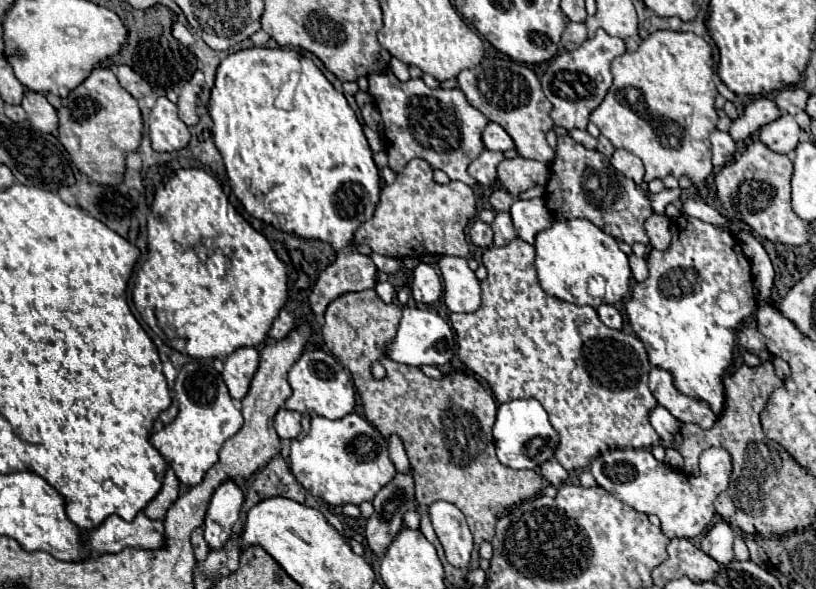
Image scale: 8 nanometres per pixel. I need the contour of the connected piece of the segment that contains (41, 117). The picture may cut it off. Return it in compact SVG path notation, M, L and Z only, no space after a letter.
M26 89L24 99L22 99L22 107L28 113L28 121L36 131L54 133L58 129L56 109L46 101L46 97L42 93Z

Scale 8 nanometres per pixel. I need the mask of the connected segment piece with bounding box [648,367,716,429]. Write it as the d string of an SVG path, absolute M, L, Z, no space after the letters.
M654 367L650 371L648 387L650 387L652 395L656 397L656 401L662 407L666 407L678 421L696 423L702 429L710 429L714 425L716 415L710 409L710 405L706 405L706 401L702 401L702 399L694 399L694 397L680 393L674 387L674 377L670 377L670 373L666 373L666 369Z

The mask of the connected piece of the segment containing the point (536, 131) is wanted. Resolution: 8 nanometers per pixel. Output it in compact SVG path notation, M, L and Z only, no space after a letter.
M492 57L484 59L470 71L462 71L458 75L458 87L464 91L472 107L482 111L490 121L504 127L504 131L514 139L520 157L536 159L542 163L554 161L556 153L546 143L546 133L554 127L554 121L550 119L552 105L544 97L540 81L532 69L508 57Z

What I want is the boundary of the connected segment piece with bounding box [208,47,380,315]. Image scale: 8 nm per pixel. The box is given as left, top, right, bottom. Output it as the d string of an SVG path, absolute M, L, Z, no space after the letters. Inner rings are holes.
M252 47L252 49L242 49L242 51L236 51L228 57L224 57L220 61L220 67L217 68L214 89L212 89L212 99L210 99L210 115L212 115L213 126L211 129L211 135L222 159L224 159L224 165L226 165L226 173L228 173L228 179L230 179L230 187L234 191L234 195L238 197L238 201L244 205L244 209L256 217L256 219L262 219L264 223L270 223L272 227L284 231L284 233L292 233L292 235L298 235L298 237L304 237L304 239L318 239L318 241L328 241L336 252L336 260L320 273L316 285L312 287L312 293L310 293L310 307L314 313L322 315L328 307L330 301L334 301L336 297L344 295L344 293L352 293L352 291L366 291L366 289L374 289L376 287L376 265L374 261L370 259L370 256L360 255L354 247L354 233L356 229L368 221L372 215L374 215L374 209L378 205L378 195L380 195L380 173L372 161L372 151L368 147L368 141L362 133L362 127L354 115L354 111L350 109L346 97L334 89L334 85L324 77L324 73L316 67L316 63L312 59L308 59L306 55L302 53L296 53L292 49L282 49L282 47L276 47L276 49L268 49L268 47ZM292 73L298 75L298 83L294 85L294 99L286 101L288 105L292 107L276 107L274 105L274 99L276 99L276 89L288 81L292 77Z

